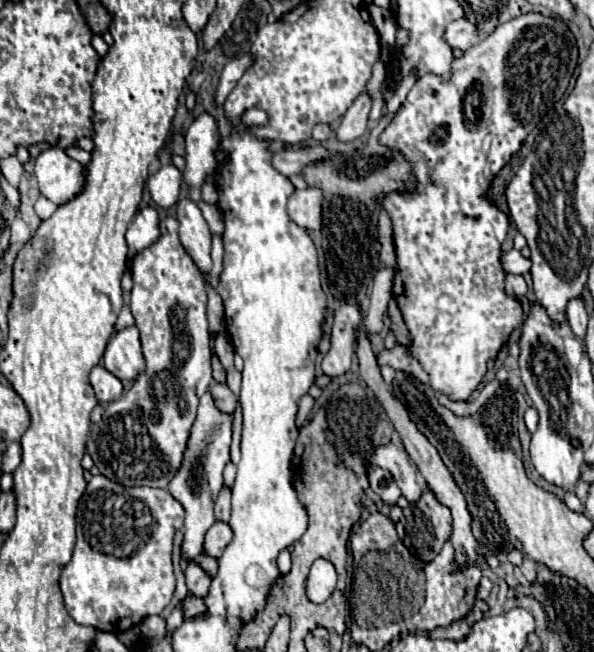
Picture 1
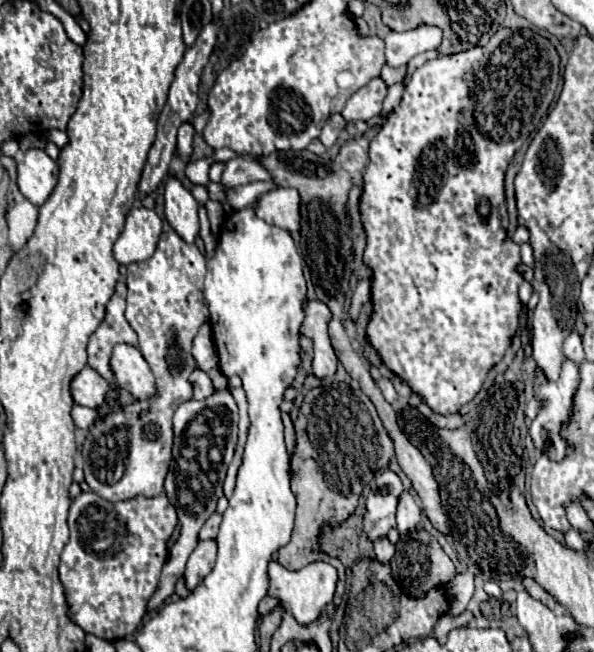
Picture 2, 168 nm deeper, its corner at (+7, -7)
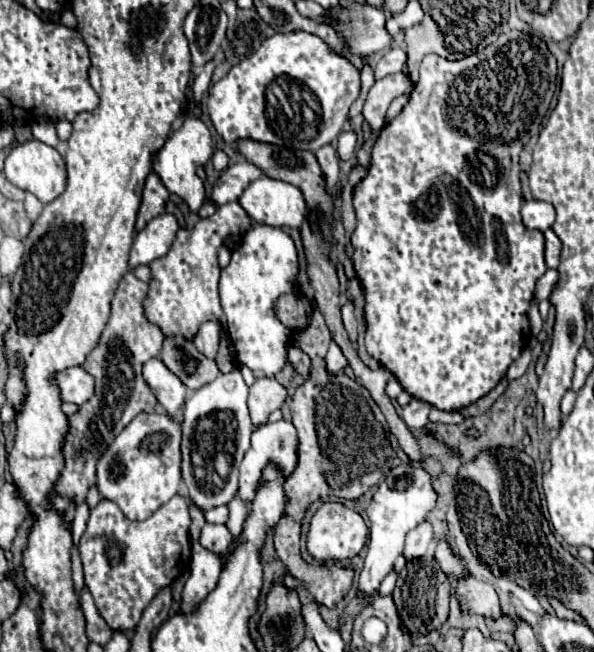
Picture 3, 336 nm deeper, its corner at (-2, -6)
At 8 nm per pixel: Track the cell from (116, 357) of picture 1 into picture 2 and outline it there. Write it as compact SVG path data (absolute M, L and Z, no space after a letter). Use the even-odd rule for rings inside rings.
M117 344L111 354L111 370L119 388L131 392L135 398L149 398L155 394L153 372L135 346Z

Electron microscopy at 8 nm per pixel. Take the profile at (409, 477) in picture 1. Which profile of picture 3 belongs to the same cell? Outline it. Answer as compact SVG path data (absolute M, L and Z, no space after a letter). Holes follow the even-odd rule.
M424 523L424 527L412 529L412 533L408 533L408 537L406 537L406 547L404 547L406 561L426 557L428 549L432 545L432 539L434 539L434 533L428 523Z

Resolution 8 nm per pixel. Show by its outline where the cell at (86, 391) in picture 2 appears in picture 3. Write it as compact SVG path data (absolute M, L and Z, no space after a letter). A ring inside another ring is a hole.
M68 367L64 371L58 371L58 373L50 375L50 381L54 381L58 385L60 399L64 403L82 405L94 393L92 375L84 373L82 367Z

